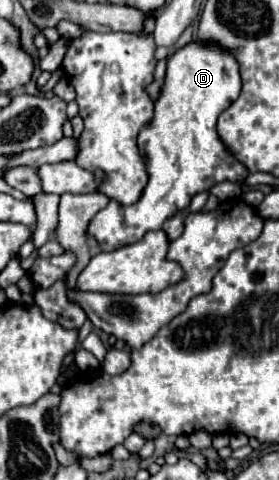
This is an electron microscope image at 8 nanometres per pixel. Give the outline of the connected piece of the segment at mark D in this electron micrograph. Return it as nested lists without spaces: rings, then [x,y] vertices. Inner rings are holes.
[[[199,41],[185,45],[181,51],[177,51],[169,59],[163,91],[161,91],[159,99],[155,101],[155,117],[153,117],[151,125],[141,129],[139,139],[137,139],[143,161],[147,165],[149,181],[147,181],[145,191],[141,193],[139,201],[135,201],[133,205],[127,207],[127,205],[117,203],[115,199],[111,199],[109,205],[93,217],[93,221],[89,223],[89,235],[93,235],[97,239],[101,251],[115,251],[117,247],[139,241],[147,231],[161,229],[161,225],[167,219],[171,219],[173,215],[177,215],[189,207],[193,195],[197,195],[201,191],[209,191],[215,183],[243,181],[241,177],[247,177],[249,171],[239,161],[235,161],[235,157],[221,143],[217,129],[215,129],[219,113],[233,103],[233,73],[239,73],[239,67],[235,65],[235,59],[229,53],[215,49],[215,45],[199,45]]]

